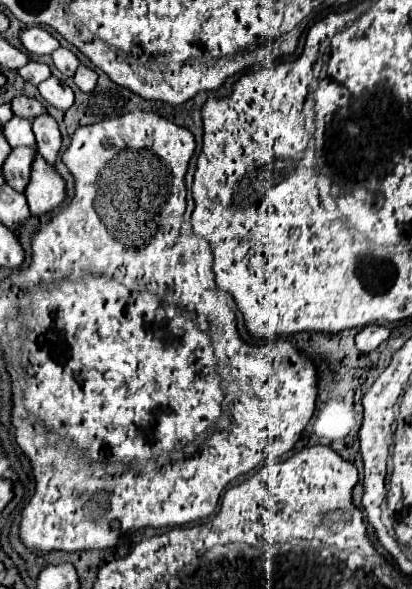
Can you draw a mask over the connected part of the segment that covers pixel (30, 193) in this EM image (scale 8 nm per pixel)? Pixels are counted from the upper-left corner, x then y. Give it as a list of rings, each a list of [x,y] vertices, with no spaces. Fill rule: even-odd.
[[[37,152],[31,164],[31,180],[25,188],[25,196],[29,210],[35,216],[51,212],[65,200],[65,180]]]

